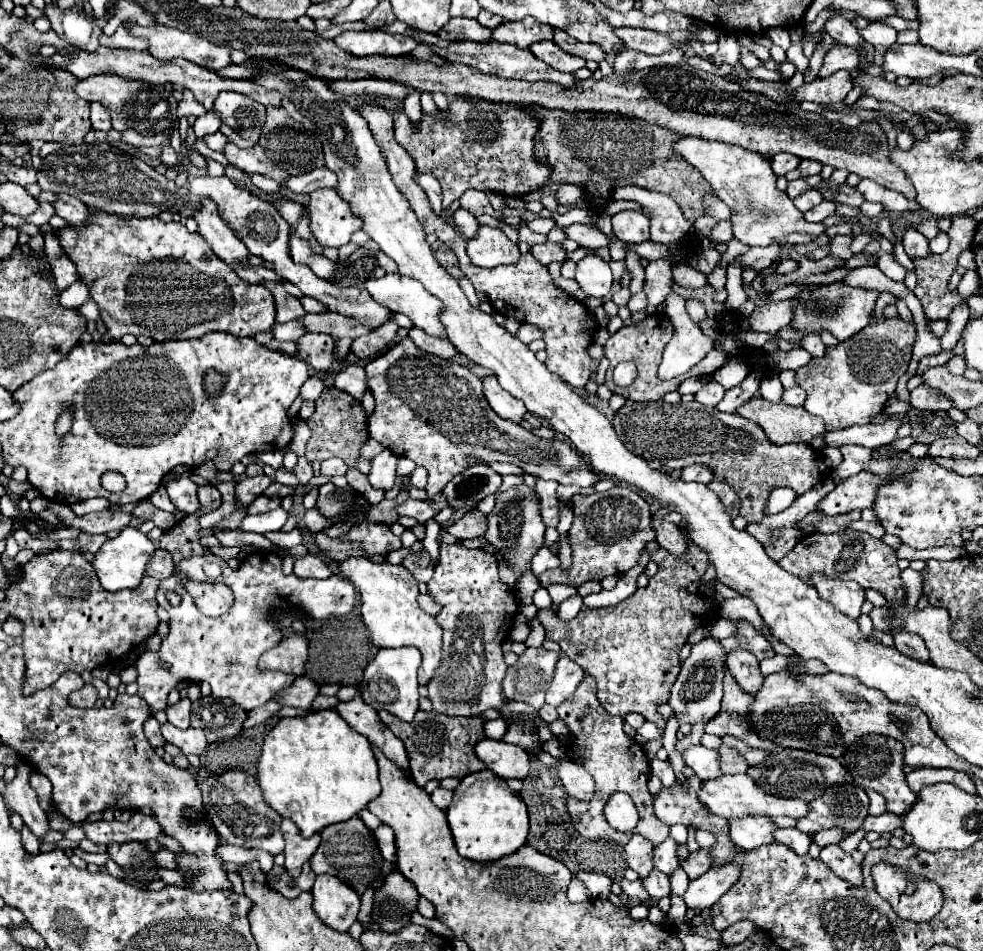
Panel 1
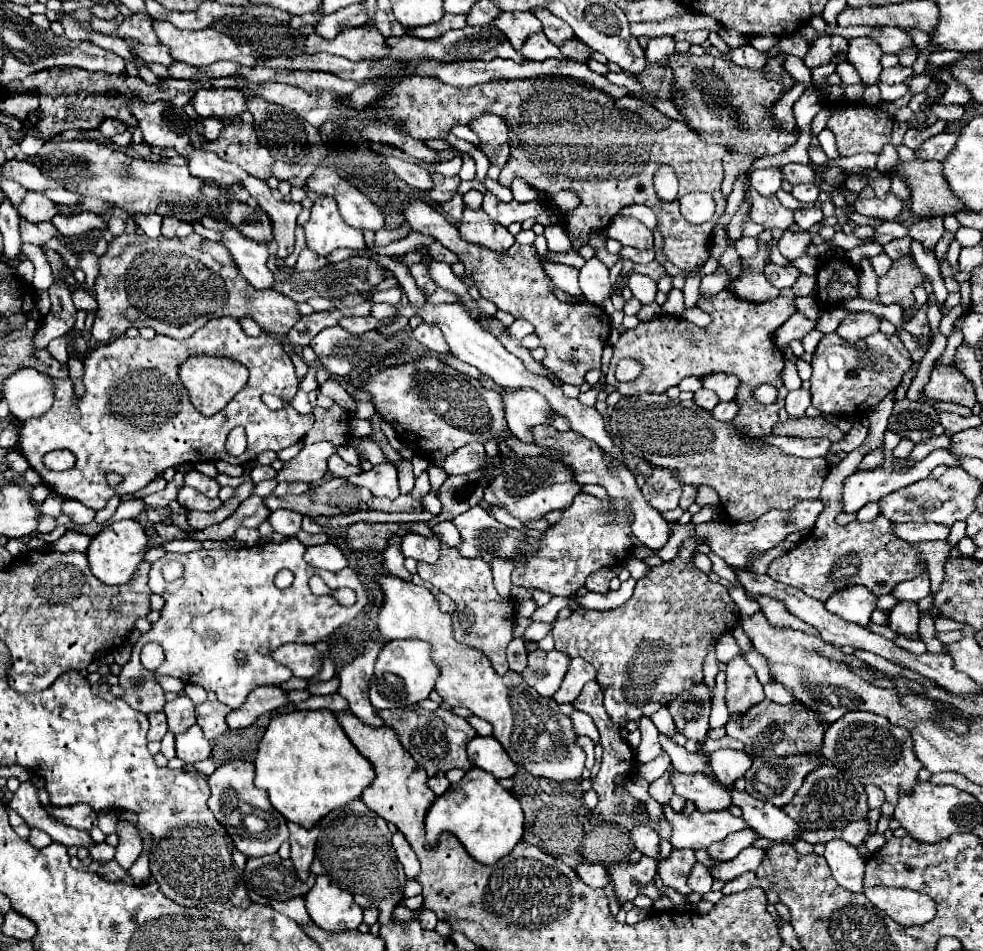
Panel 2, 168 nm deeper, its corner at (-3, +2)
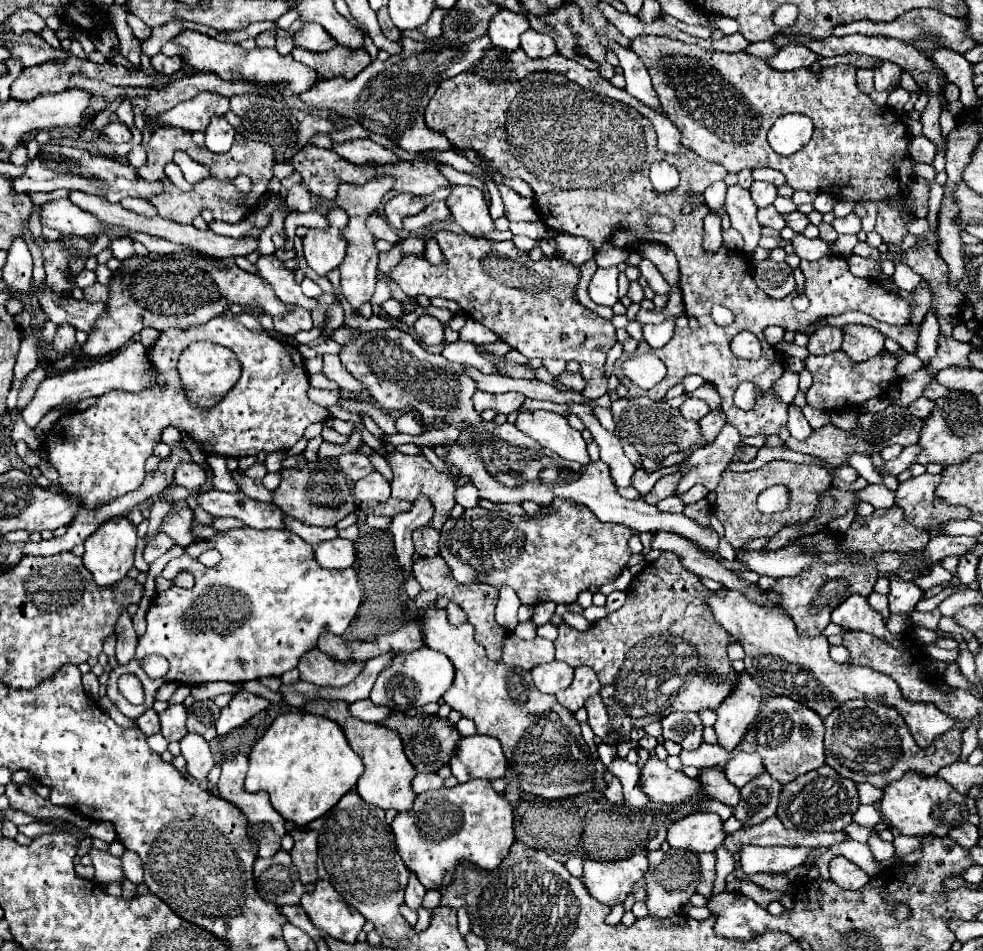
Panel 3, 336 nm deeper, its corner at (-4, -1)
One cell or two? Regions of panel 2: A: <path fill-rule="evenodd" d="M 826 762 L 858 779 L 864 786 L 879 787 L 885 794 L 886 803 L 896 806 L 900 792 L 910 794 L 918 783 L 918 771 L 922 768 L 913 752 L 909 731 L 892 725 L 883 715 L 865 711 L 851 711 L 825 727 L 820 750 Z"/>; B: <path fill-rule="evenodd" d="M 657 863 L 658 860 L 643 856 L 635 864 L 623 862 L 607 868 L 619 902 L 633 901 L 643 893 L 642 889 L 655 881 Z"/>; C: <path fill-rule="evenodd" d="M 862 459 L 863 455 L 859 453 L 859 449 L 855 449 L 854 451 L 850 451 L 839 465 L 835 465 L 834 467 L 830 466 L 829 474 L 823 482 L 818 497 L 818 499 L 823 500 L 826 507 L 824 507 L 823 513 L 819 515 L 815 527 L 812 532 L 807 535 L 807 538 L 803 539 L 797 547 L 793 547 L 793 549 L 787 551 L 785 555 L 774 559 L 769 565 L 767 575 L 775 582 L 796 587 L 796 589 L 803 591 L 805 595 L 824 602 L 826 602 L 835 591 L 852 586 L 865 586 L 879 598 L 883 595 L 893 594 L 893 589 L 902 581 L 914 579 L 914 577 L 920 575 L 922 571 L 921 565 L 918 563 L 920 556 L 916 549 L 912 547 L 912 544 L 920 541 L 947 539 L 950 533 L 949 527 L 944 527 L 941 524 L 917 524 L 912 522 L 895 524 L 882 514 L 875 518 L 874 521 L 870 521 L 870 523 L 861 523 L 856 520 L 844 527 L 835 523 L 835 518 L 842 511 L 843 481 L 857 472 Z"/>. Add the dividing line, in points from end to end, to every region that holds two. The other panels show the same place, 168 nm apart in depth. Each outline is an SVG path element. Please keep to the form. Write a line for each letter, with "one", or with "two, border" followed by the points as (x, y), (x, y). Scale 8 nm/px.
A: one
B: one
C: two, border (892, 523), (890, 530), (896, 536), (911, 544)

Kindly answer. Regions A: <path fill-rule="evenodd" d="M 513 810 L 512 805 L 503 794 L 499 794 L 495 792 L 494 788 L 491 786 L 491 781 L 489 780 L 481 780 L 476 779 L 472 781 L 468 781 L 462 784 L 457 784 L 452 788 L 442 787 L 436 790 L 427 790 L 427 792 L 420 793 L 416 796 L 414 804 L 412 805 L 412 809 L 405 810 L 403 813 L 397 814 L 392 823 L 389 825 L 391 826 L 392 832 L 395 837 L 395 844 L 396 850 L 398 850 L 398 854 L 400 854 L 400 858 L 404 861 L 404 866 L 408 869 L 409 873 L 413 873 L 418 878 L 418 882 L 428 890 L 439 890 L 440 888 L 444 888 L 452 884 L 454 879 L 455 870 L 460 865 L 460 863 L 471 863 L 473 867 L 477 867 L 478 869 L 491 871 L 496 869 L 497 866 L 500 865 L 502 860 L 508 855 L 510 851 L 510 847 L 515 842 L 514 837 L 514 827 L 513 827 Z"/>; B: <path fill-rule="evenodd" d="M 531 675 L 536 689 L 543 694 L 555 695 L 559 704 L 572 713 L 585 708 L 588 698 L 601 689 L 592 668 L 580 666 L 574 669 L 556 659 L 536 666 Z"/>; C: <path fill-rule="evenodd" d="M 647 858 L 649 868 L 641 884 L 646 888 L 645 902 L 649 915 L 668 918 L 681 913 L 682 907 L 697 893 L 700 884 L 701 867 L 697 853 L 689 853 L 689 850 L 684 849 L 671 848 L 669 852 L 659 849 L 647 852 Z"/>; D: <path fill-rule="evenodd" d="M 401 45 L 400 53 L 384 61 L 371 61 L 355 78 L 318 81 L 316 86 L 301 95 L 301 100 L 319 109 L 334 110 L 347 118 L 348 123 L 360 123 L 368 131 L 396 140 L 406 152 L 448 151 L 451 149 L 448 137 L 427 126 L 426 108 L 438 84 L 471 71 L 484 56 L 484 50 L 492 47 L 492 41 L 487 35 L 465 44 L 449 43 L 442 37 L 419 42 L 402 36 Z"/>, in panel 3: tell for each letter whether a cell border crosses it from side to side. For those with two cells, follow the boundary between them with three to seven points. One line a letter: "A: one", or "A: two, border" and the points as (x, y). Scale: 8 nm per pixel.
A: one
B: two, border (575, 669), (569, 684), (554, 694)
C: one
D: one

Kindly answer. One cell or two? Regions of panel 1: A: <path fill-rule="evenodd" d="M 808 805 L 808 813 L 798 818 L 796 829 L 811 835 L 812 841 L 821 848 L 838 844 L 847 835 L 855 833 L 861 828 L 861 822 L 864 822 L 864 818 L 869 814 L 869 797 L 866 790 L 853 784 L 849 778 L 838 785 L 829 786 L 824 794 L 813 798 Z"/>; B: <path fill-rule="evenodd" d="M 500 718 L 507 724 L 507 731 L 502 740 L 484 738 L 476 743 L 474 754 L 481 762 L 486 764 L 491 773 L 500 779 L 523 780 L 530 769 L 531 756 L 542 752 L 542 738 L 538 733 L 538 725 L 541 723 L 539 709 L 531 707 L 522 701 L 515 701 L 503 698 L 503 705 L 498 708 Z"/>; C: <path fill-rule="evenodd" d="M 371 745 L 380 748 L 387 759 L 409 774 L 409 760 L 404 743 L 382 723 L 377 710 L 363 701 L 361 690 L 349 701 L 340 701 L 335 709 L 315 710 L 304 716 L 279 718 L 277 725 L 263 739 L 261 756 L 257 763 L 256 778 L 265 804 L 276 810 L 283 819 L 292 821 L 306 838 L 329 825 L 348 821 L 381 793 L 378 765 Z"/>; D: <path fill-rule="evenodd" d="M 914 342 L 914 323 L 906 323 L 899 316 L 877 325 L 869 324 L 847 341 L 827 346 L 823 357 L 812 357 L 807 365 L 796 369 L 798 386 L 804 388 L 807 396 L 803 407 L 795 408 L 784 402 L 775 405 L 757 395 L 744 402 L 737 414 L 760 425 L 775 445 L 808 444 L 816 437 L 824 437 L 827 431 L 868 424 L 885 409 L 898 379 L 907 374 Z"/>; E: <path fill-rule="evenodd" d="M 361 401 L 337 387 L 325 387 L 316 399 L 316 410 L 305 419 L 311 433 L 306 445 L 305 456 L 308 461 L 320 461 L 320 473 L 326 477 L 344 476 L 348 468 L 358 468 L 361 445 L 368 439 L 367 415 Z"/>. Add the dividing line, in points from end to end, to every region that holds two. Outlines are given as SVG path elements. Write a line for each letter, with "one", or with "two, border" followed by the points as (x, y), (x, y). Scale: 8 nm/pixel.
A: two, border (847, 834), (841, 828), (832, 827), (822, 829), (811, 835)
B: two, border (500, 740), (517, 744), (530, 756)
C: two, border (334, 710), (352, 728), (371, 744)
D: two, border (802, 407), (816, 414), (823, 421), (827, 430)
E: two, border (321, 462), (326, 458), (338, 457), (348, 467)

